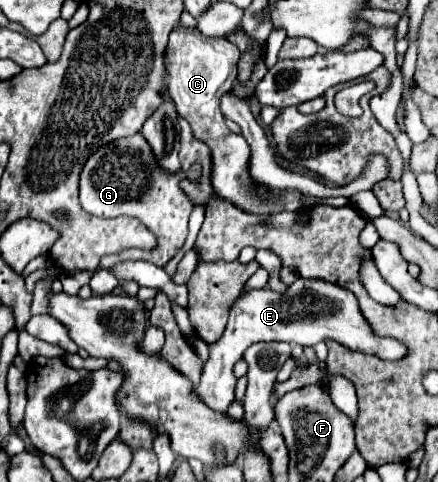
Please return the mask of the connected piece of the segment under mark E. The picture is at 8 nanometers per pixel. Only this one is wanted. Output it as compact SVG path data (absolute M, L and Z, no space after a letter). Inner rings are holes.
M297 278L285 292L275 292L269 286L259 290L245 290L231 306L229 324L219 342L211 344L211 356L205 362L201 382L195 386L195 394L213 410L227 412L229 404L235 400L235 384L233 364L241 360L243 352L255 342L271 342L285 340L301 346L315 346L317 342L333 340L341 346L379 356L381 360L397 362L407 356L407 346L395 338L379 336L371 330L369 322L363 318L359 310L359 302L351 290L343 286L333 286L333 282L323 282L315 278Z

